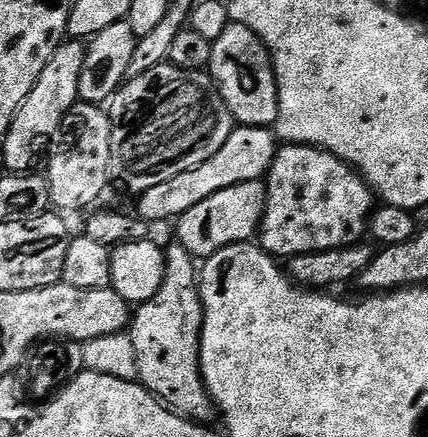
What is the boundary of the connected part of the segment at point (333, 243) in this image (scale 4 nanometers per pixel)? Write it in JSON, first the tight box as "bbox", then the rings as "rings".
{"bbox":[258,144,374,258],"rings":[[[312,144],[277,147],[266,187],[268,201],[258,243],[271,256],[291,258],[307,252],[345,248],[365,239],[374,211],[372,187],[351,164],[325,148],[315,148]]]}

